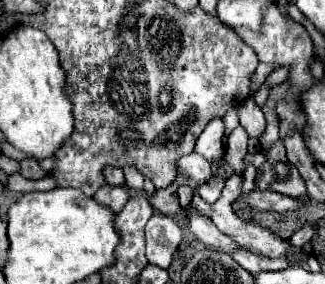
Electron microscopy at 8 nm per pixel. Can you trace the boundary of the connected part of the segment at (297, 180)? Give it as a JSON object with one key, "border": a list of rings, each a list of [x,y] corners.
{"border":[[[280,141],[266,151],[266,157],[268,161],[258,169],[258,187],[262,191],[270,189],[292,199],[300,199],[302,195],[306,195],[306,183],[298,169],[288,161],[284,145]]]}

